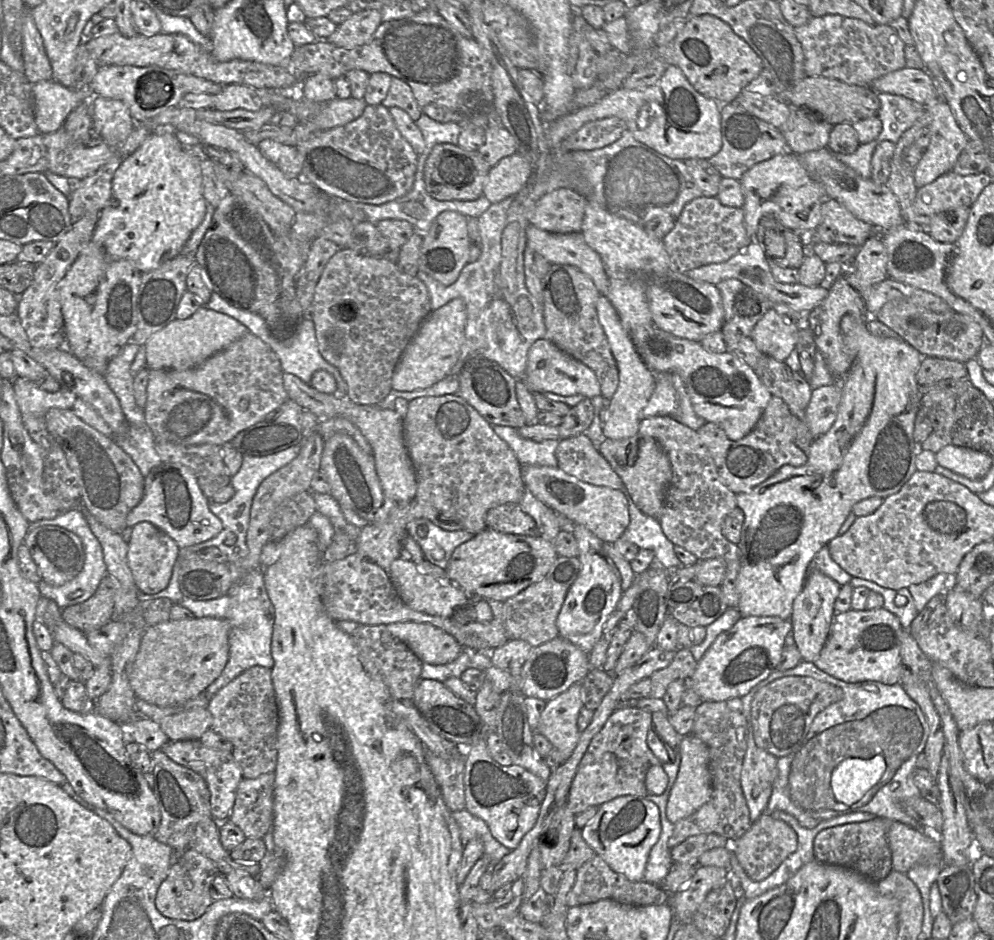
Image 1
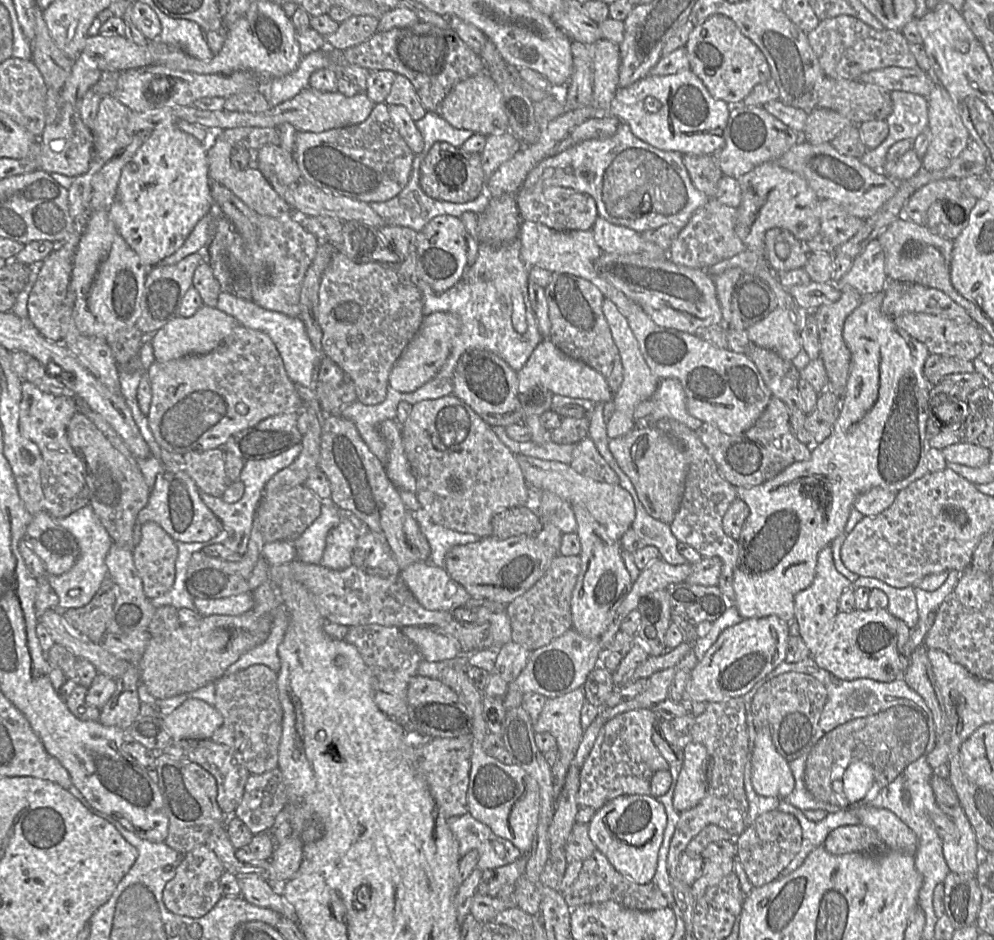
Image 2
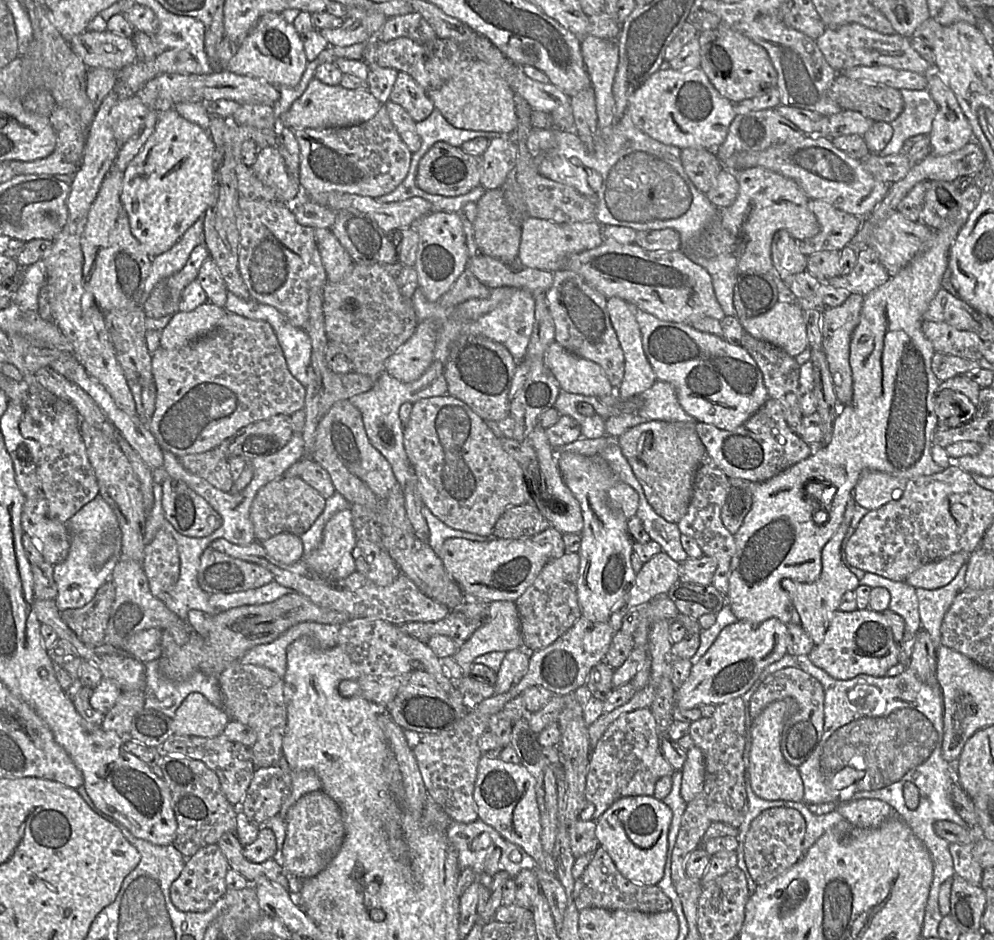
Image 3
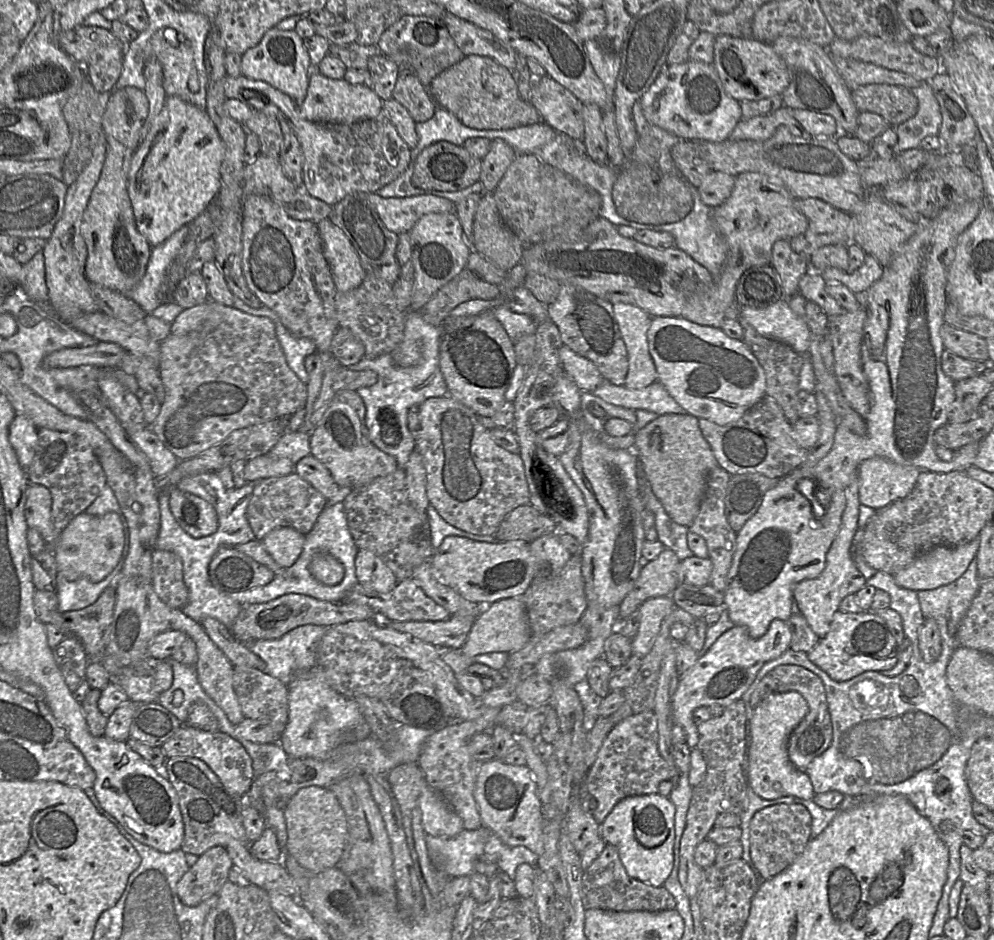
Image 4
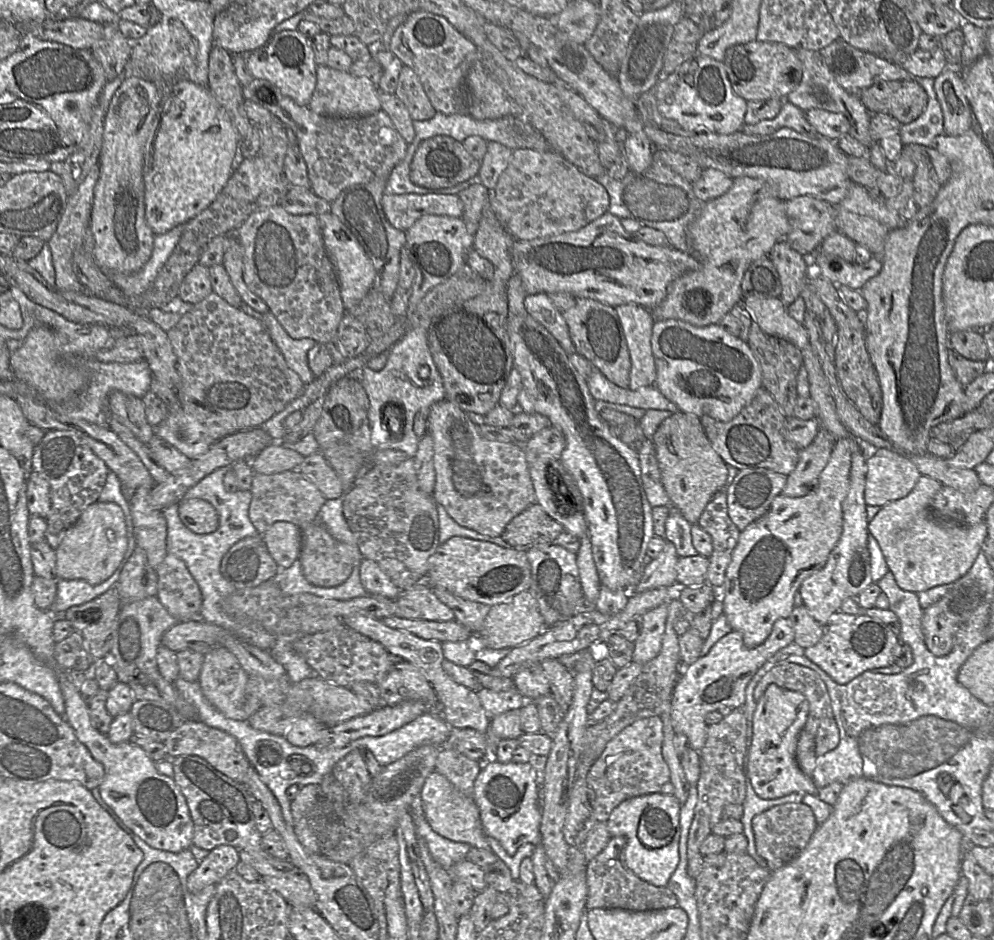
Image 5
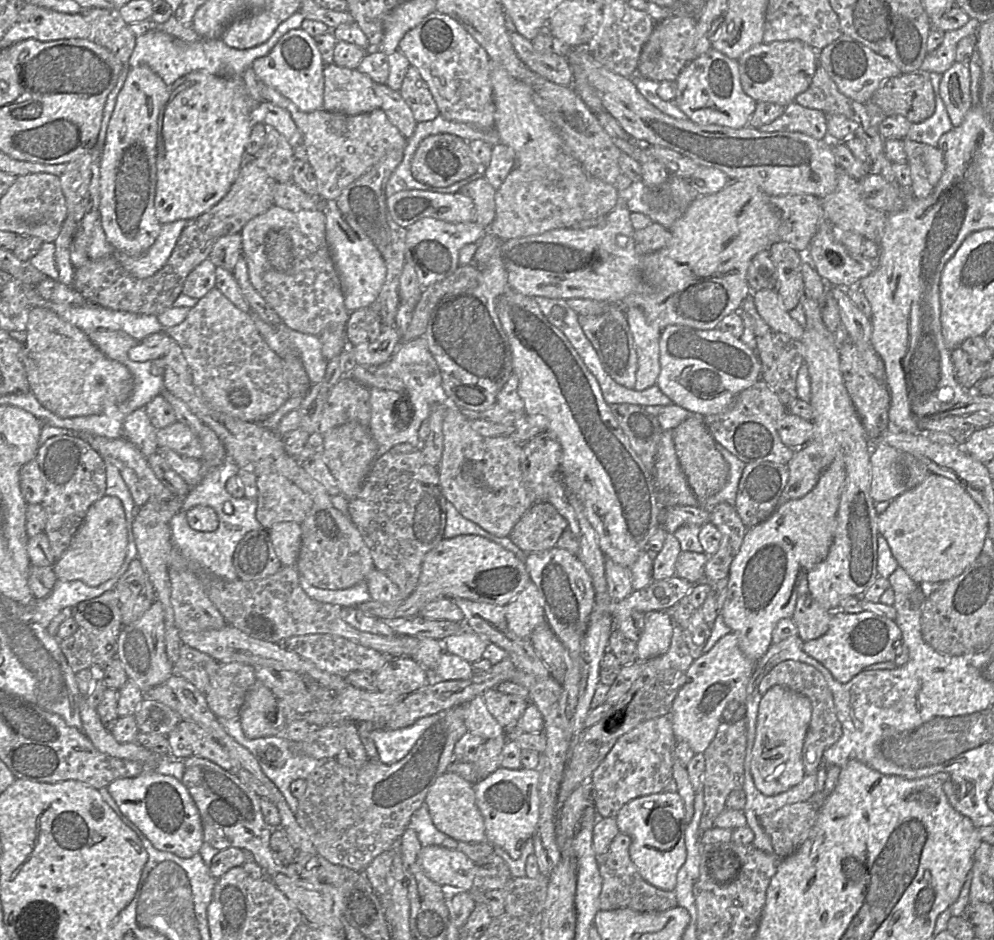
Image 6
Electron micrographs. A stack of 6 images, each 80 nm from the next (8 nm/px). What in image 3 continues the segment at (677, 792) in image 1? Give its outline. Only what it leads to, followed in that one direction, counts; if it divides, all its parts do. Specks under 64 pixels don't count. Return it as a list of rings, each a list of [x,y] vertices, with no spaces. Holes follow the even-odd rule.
[[[696,746],[687,750],[687,758],[681,770],[680,794],[686,803],[691,802],[702,791],[705,781],[705,758]]]

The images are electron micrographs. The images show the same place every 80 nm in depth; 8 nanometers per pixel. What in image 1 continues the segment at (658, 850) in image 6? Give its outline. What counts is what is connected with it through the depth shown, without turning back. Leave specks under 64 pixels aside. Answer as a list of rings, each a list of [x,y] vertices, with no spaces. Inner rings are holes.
[[[625,795],[598,807],[594,818],[582,829],[586,843],[610,866],[633,882],[644,881],[649,853],[661,833],[658,806],[646,797]]]

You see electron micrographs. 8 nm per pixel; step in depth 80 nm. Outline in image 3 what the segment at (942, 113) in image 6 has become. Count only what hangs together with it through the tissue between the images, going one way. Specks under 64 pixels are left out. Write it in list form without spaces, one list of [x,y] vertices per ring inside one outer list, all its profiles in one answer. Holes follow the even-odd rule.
[[[901,89],[904,101],[902,113],[889,124],[893,135],[880,156],[895,155],[902,152],[904,142],[917,135],[928,135],[937,113],[937,104],[929,91]]]

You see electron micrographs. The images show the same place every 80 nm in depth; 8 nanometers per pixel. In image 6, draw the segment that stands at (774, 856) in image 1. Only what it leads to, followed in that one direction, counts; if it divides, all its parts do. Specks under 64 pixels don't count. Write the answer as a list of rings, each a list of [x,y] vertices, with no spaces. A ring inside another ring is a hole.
[[[809,801],[797,802],[761,816],[759,823],[770,838],[773,854],[785,859],[796,852],[809,837],[819,809]]]

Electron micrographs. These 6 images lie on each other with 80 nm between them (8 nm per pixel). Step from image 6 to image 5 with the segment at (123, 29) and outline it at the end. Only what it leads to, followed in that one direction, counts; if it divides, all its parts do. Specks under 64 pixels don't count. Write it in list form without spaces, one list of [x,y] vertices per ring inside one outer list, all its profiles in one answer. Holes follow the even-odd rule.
[[[116,24],[103,25],[103,36],[90,49],[101,64],[107,82],[114,80],[124,71],[130,58],[132,42],[120,32]]]

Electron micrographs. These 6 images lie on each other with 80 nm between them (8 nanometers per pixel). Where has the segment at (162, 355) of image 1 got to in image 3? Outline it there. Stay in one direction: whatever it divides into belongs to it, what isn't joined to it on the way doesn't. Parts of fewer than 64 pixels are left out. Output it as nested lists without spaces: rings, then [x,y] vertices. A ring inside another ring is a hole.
[[[209,301],[189,312],[179,310],[161,331],[159,346],[167,350],[181,348],[212,332],[225,316],[224,308]]]

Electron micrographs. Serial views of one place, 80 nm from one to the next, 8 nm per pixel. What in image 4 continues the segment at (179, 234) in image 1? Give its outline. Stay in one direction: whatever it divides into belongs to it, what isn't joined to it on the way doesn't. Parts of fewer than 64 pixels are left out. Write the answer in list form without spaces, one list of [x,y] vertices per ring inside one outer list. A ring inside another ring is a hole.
[[[166,96],[162,110],[132,157],[127,184],[137,230],[152,247],[188,225],[214,201],[221,186],[220,165],[224,151],[224,144],[206,110],[177,96]]]

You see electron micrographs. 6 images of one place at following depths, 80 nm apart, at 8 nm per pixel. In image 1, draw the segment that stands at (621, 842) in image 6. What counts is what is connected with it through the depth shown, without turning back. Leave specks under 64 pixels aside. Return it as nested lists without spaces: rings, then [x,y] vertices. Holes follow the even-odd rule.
[[[599,855],[585,862],[577,869],[575,883],[567,895],[566,905],[568,908],[585,904],[591,904],[603,899],[615,900],[624,905],[648,906],[667,904],[670,893],[646,881],[633,882],[623,874],[612,870],[610,866]]]

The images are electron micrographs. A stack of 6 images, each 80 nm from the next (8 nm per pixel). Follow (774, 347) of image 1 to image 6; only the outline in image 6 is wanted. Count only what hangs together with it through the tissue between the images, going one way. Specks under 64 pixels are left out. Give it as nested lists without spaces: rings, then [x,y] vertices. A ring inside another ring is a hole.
[[[763,289],[753,292],[753,300],[759,315],[773,330],[796,340],[802,339],[805,328],[789,315],[776,290]]]

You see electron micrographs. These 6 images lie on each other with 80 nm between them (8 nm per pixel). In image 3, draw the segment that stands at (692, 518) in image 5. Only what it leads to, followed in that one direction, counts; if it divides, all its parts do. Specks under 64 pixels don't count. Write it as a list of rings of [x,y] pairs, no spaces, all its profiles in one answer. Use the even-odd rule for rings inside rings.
[[[651,420],[629,428],[617,438],[617,445],[641,484],[654,511],[671,523],[678,523],[687,512],[696,471],[707,455],[696,426],[685,422]]]

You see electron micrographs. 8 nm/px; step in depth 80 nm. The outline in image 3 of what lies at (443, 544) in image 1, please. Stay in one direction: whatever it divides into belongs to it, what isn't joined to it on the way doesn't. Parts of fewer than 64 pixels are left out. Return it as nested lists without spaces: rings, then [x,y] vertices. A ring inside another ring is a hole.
[[[426,506],[422,507],[422,515],[429,528],[428,543],[439,556],[444,542],[449,538],[464,538],[474,542],[486,542],[494,539],[494,536],[480,536],[477,534],[453,529],[438,519]]]

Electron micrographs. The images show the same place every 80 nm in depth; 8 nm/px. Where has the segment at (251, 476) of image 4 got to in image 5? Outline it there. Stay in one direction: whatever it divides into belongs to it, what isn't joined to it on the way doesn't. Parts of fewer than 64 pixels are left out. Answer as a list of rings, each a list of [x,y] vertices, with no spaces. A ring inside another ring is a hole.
[[[272,442],[249,460],[255,474],[276,474],[298,469],[305,457],[300,453]]]

